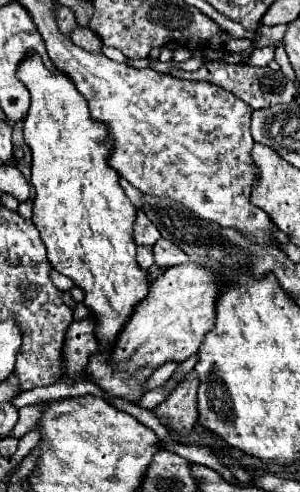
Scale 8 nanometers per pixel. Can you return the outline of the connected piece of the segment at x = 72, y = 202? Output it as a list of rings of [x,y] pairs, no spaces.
[[[35,52],[31,56],[27,54],[19,64],[19,80],[31,94],[31,106],[23,122],[23,138],[33,152],[31,184],[35,186],[35,202],[31,220],[41,234],[51,266],[63,276],[69,276],[75,286],[85,292],[83,304],[93,312],[95,324],[99,324],[95,330],[99,344],[111,348],[119,336],[119,328],[127,324],[127,316],[135,310],[135,304],[149,292],[149,272],[141,270],[135,260],[137,244],[133,240],[133,222],[137,208],[119,186],[119,174],[107,164],[111,152],[111,144],[107,142],[109,130],[91,120],[87,100],[75,90],[75,84],[63,72],[47,70]]]

